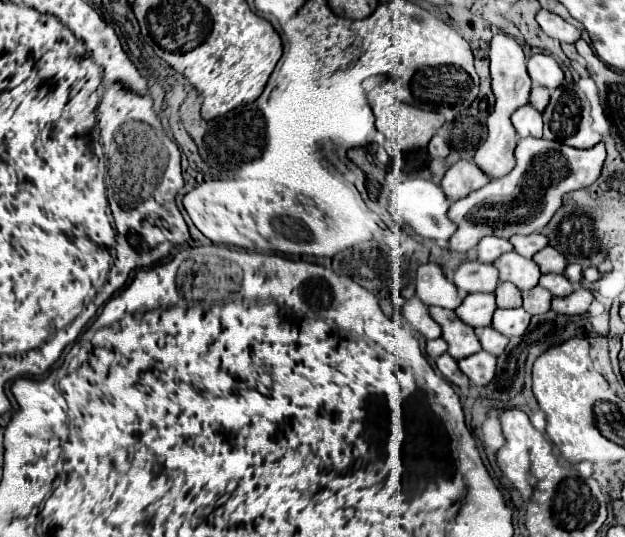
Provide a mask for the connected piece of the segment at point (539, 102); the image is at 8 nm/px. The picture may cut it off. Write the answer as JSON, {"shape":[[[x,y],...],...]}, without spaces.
{"shape":[[[534,86],[532,92],[530,92],[530,104],[538,110],[538,112],[544,112],[544,108],[548,106],[548,100],[550,100],[550,90],[544,88],[544,86]]]}

